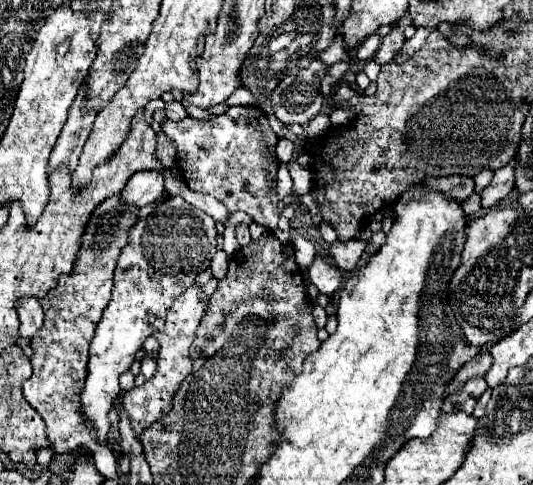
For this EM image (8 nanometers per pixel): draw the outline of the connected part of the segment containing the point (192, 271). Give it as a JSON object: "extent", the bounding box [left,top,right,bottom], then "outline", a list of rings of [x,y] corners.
{"extent":[81,196,215,444],"outline":[[[169,196],[151,216],[139,220],[129,230],[129,242],[117,260],[113,298],[105,308],[91,342],[87,378],[81,392],[81,412],[99,444],[109,444],[111,422],[107,412],[115,398],[121,396],[119,376],[129,370],[137,350],[151,336],[153,328],[165,330],[165,314],[169,306],[195,282],[199,272],[209,268],[215,252],[215,220],[179,196]]]}

